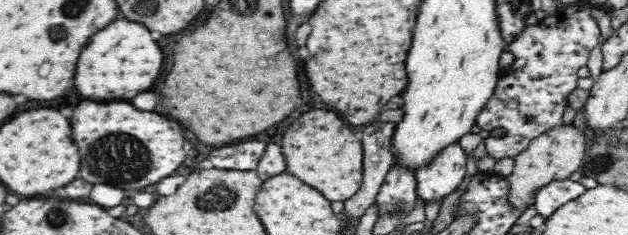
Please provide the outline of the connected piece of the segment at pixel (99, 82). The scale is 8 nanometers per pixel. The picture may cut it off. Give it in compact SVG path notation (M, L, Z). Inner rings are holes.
M117 20L93 34L89 46L81 50L75 88L89 100L131 100L139 92L149 90L161 76L163 52L141 22Z

